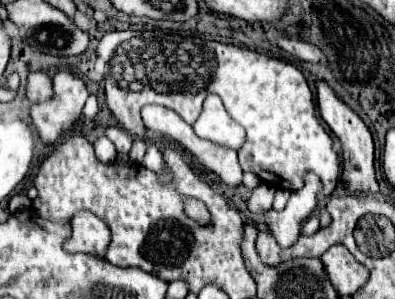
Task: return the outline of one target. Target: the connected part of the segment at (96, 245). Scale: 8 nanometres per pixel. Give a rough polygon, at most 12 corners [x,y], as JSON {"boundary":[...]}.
{"boundary":[[88,210],[72,218],[65,252],[103,256],[109,244],[105,222]]}

